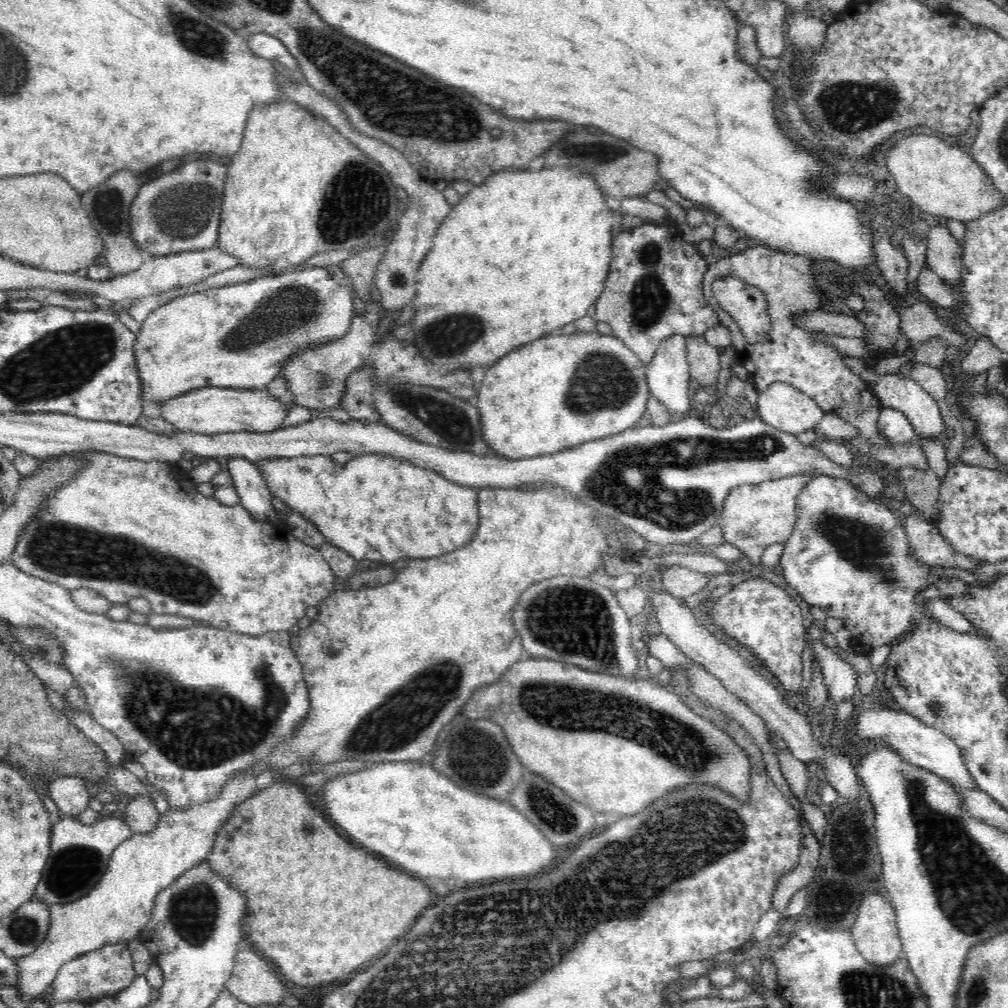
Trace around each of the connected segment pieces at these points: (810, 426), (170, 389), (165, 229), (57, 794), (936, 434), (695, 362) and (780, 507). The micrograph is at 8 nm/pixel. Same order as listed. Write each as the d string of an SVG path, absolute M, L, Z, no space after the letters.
M772 384L758 396L758 419L788 435L813 430L825 412L806 394L790 384Z
M331 264L328 267L308 266L303 270L288 269L279 275L269 275L258 277L246 282L236 283L231 286L220 288L210 288L208 290L185 294L173 298L167 304L154 309L142 322L139 333L134 340L134 355L139 370L141 384L143 385L143 402L162 404L166 400L174 400L178 396L185 395L188 391L194 391L200 387L218 387L232 389L262 389L272 380L275 380L285 366L286 360L292 358L298 350L306 350L318 344L334 342L340 340L348 330L350 330L350 320L354 318L354 283L346 273L342 271L340 265Z
M200 159L180 165L140 187L130 206L130 235L147 257L206 250L218 242L223 192L229 166Z
M79 776L50 779L48 781L49 797L58 806L63 815L78 816L88 808L93 789Z
M850 358L850 364L855 374L858 374L868 384L875 384L873 392L881 403L882 407L896 408L906 415L906 418L912 422L914 431L924 438L935 438L940 441L942 433L946 432L946 426L940 416L940 408L936 400L923 390L912 376L903 376L902 374L880 374L874 366L874 369L867 368L865 364L860 364L856 358Z
M688 335L685 339L691 380L703 387L716 386L721 371L719 347L712 346L703 336Z
M814 473L790 475L760 484L740 484L730 490L717 523L721 526L724 540L740 549L752 564L758 564L768 546L785 542L794 532L794 524L798 520L797 499L802 488L815 477Z

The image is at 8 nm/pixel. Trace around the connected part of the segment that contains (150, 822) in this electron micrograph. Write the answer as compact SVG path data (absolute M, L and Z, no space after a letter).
M137 797L126 800L122 806L126 813L126 823L133 833L146 834L146 832L152 832L156 828L160 815L154 801L150 801L147 797Z

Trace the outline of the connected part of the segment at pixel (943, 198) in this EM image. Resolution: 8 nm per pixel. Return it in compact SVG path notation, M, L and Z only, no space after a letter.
M923 131L898 140L885 152L885 165L888 167L890 175L894 177L898 190L906 194L909 202L920 206L929 218L933 216L944 217L947 220L954 218L954 220L960 220L966 224L1004 204L1003 194L994 188L986 173L982 171L982 167L971 155L968 155L956 144L946 143L938 134Z

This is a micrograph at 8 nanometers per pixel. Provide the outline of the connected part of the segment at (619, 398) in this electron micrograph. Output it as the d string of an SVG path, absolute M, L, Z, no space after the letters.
M596 330L588 333L576 331L571 335L563 335L561 332L548 334L538 340L525 343L520 348L510 352L510 356L502 356L495 366L486 369L485 378L476 398L478 399L477 408L479 410L482 433L484 433L486 445L493 450L493 454L500 457L507 458L508 460L524 460L534 456L552 455L562 450L578 447L584 443L622 434L622 432L628 429L634 429L636 424L639 424L639 420L647 409L650 396L650 388L647 384L646 365L642 363L634 351L630 350L614 334L608 336Z

